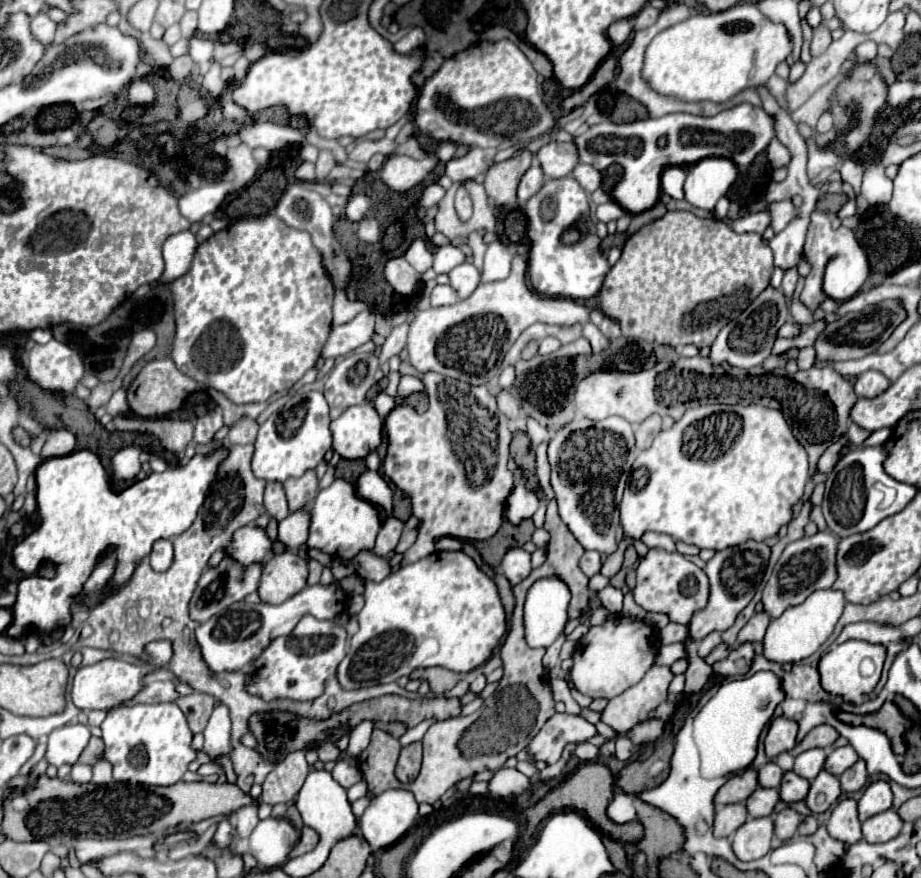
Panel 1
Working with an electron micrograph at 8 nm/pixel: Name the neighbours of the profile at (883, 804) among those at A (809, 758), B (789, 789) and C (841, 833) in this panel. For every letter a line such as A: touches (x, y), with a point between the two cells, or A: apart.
A: apart
B: apart
C: touches (857, 812)

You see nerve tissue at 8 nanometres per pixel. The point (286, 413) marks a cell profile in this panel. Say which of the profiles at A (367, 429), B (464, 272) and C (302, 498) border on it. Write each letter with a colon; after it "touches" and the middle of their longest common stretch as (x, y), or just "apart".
A: touches (331, 434)
B: apart
C: touches (299, 476)

